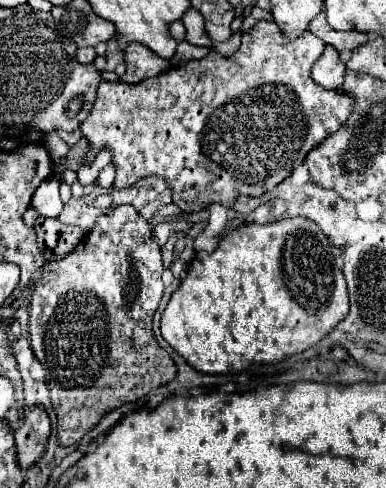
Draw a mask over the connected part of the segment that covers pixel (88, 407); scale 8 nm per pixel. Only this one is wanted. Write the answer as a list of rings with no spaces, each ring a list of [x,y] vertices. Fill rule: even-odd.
[[[119,205],[119,207],[105,209],[103,215],[99,215],[99,219],[95,221],[95,227],[79,241],[79,245],[67,257],[57,259],[57,261],[47,261],[43,265],[41,279],[35,283],[35,289],[31,293],[29,333],[31,333],[31,349],[33,349],[35,357],[39,359],[39,363],[43,365],[45,373],[47,373],[47,385],[49,385],[49,391],[51,391],[51,403],[53,403],[53,409],[57,413],[57,441],[59,441],[61,447],[69,447],[69,445],[77,443],[87,431],[91,431],[95,425],[99,425],[99,421],[107,413],[111,413],[113,409],[121,407],[123,403],[135,403],[135,401],[139,401],[149,391],[153,391],[153,389],[157,389],[157,387],[173,381],[173,377],[177,375],[177,367],[175,367],[173,359],[169,357],[169,353],[165,349],[161,349],[157,345],[155,335],[151,331],[153,315],[155,315],[155,311],[159,307],[159,301],[163,297],[161,273],[163,273],[163,263],[161,263],[159,243],[153,237],[151,225],[131,205]]]

